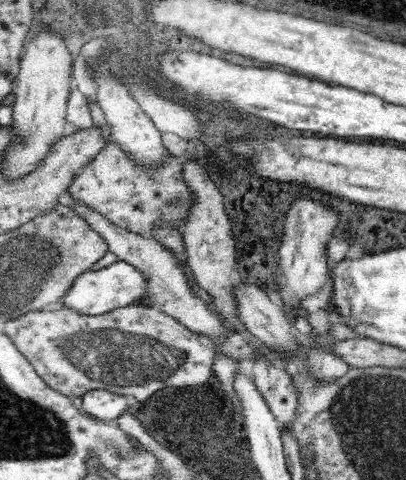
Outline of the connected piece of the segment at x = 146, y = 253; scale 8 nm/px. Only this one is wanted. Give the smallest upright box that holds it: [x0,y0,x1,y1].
[60,190,228,342]

